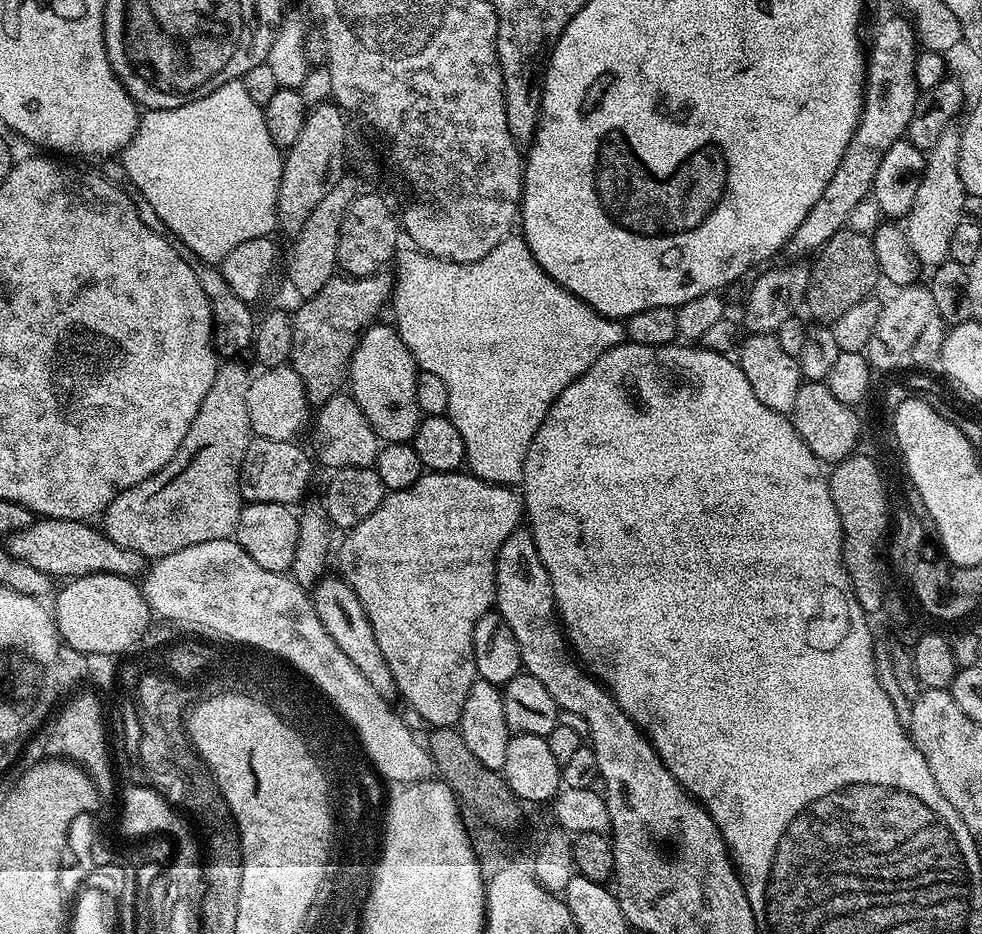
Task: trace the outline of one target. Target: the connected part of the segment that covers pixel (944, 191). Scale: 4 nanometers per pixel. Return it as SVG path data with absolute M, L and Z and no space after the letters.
M953 126L942 130L938 142L927 149L922 182L918 182L918 194L914 194L914 206L906 217L906 231L910 250L914 250L917 261L931 270L947 262L950 254L950 237L958 222L965 219L964 200L966 193L958 174L961 129Z

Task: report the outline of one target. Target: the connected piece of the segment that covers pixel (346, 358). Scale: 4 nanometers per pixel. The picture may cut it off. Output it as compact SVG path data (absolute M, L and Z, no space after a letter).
M381 270L373 276L349 276L336 274L318 294L305 299L301 308L292 316L292 355L290 366L302 378L302 386L308 395L309 405L319 406L337 395L340 387L345 387L348 378L348 367L352 361L354 350L367 328L376 323L376 315L382 306L389 303L394 280L387 271Z

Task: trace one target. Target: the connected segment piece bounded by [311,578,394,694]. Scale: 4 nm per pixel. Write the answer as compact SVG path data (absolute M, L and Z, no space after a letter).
M342 578L335 579L322 579L311 593L312 604L316 608L318 618L322 622L322 626L326 626L330 638L334 638L334 642L338 642L342 654L346 654L346 658L350 658L350 662L354 662L354 666L358 666L358 670L362 670L366 682L370 682L370 686L374 686L374 690L385 694L391 693L394 688L392 671L388 665L388 659L384 657L382 650L378 650L374 630L366 618L366 610L362 610L362 602L358 602L352 587Z

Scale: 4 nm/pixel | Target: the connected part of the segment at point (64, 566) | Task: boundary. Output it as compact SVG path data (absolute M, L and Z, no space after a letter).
M38 518L22 530L7 533L6 547L16 560L30 562L30 566L53 578L75 578L103 572L129 578L143 577L146 557L138 554L138 550L126 550L126 546L118 546L118 542L114 542L99 527L92 526L83 520Z

